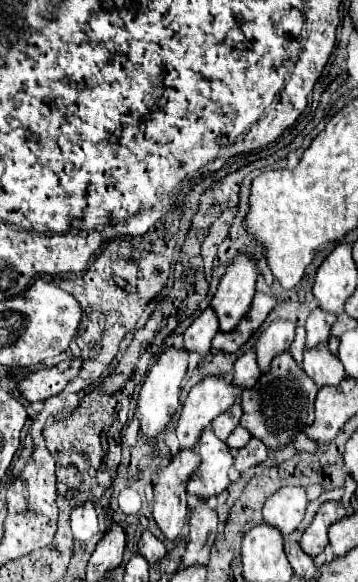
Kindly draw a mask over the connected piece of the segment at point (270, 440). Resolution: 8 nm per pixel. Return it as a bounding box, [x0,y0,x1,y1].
[241,353,319,449]

